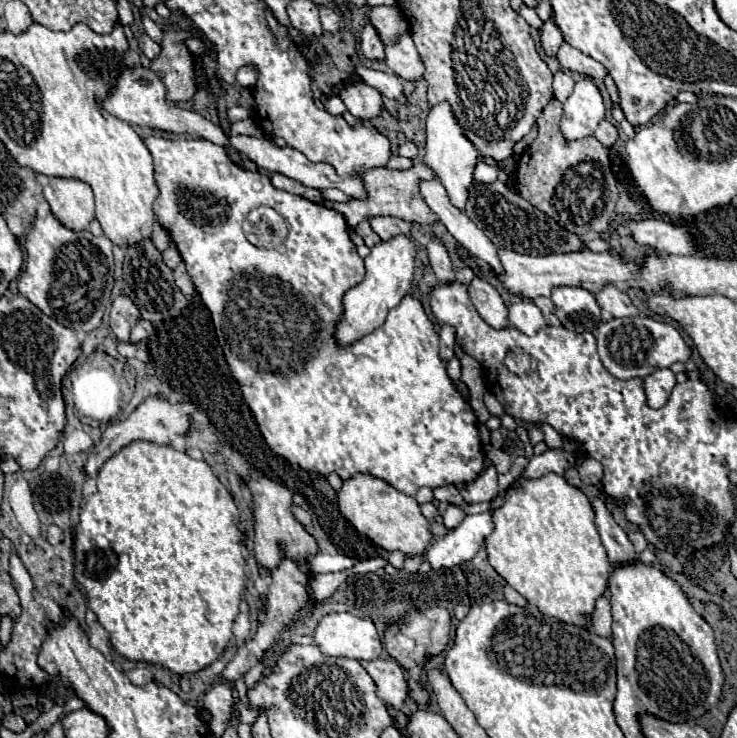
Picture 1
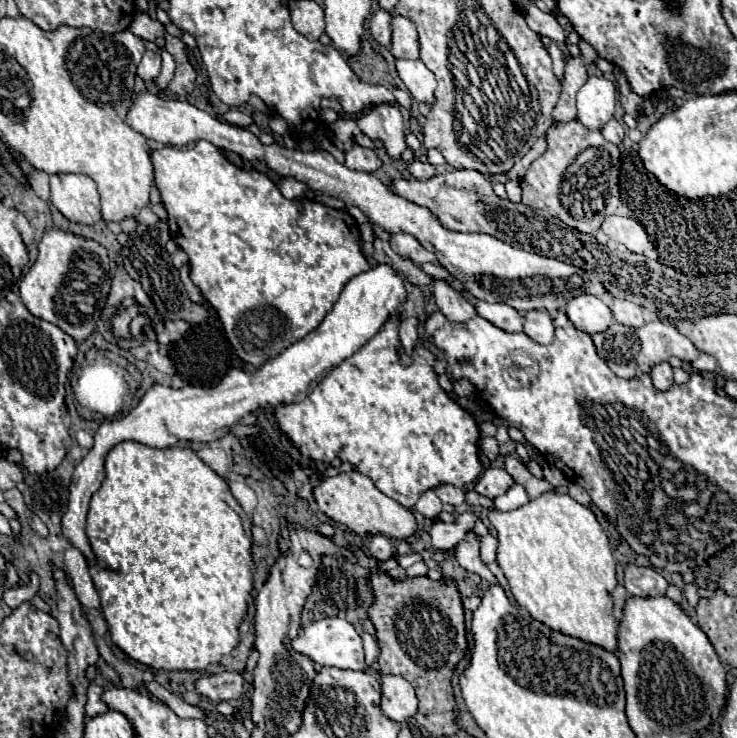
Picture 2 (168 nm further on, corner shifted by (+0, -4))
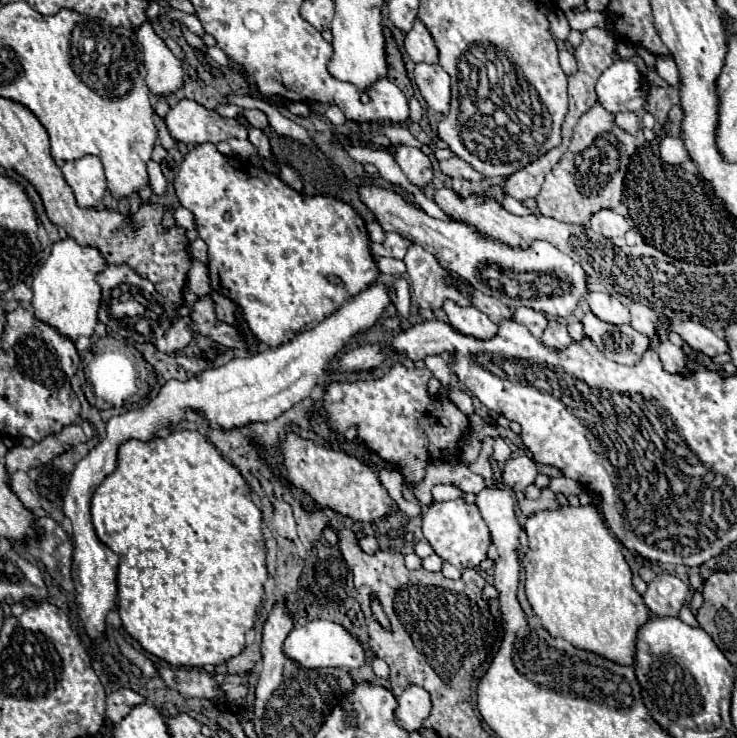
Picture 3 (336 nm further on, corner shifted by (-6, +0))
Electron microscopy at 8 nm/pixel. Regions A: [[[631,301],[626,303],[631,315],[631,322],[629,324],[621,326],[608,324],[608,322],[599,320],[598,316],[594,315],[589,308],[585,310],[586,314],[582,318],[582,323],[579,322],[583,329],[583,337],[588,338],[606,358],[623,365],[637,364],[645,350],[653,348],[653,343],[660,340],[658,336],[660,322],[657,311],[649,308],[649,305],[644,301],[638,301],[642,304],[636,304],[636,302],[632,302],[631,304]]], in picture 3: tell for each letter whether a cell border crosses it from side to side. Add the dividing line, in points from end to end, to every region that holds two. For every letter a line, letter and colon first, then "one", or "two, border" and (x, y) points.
A: two, border (629, 325), (643, 333), (653, 342)

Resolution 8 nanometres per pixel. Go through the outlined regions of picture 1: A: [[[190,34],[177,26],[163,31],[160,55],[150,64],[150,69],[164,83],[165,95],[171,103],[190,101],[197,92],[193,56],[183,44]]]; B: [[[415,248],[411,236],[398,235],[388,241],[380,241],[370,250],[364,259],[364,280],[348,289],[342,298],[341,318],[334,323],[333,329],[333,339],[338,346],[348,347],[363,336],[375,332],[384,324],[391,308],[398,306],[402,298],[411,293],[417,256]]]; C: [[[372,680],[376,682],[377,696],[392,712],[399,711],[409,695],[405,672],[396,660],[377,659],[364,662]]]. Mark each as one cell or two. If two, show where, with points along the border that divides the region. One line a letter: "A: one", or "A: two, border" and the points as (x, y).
A: one
B: one
C: one

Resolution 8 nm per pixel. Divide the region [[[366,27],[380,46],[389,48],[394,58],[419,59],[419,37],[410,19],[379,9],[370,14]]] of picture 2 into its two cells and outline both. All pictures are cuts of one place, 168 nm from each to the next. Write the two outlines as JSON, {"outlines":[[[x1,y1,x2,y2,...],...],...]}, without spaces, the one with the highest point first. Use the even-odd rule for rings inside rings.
{"outlines":[[[379,9,374,14,370,14,366,23,366,27,370,31,372,38,380,46,384,46,387,49,391,46,391,21,393,15,394,13]],[[394,14,391,21,391,46,394,58,419,59,419,37,416,26,405,16]]]}

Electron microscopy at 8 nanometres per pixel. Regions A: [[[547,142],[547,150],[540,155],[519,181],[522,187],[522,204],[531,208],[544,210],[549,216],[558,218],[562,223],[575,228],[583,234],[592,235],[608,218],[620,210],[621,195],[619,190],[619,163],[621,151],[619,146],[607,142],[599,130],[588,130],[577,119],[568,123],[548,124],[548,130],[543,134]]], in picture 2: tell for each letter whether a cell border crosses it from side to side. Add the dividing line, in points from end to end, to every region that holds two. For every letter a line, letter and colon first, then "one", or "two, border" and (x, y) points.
A: one

